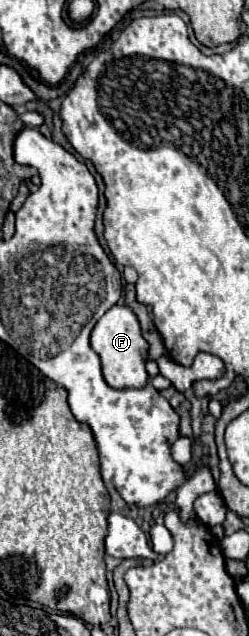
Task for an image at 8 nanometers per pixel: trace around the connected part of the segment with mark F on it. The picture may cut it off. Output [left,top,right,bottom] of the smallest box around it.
[90,306,148,388]

